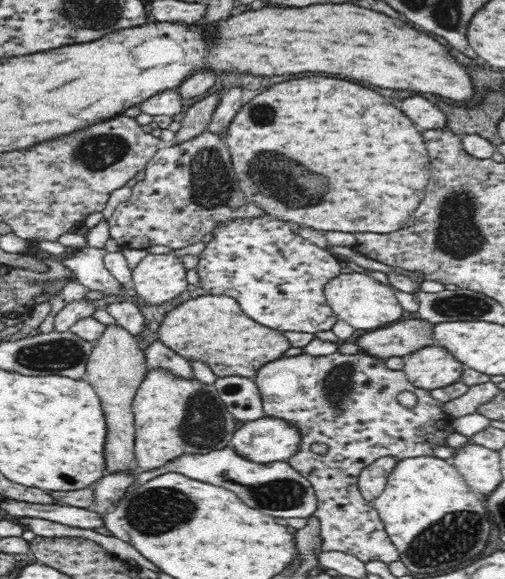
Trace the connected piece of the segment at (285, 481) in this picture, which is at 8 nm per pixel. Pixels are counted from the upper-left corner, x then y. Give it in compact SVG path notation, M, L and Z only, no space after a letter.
M222 448L218 451L201 454L186 454L164 464L162 467L138 472L134 484L127 490L145 484L149 480L168 472L177 472L193 480L200 480L207 484L214 484L235 492L239 499L250 508L257 509L273 518L302 518L309 519L316 512L318 504L315 491L311 483L295 471L285 461L273 461L267 464L257 464L241 457L233 448Z

